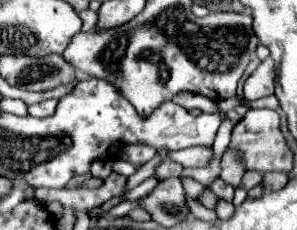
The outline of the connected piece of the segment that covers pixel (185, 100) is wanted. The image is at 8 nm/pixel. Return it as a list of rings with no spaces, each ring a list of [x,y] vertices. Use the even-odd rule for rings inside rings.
[[[180,92],[180,94],[178,94],[178,96],[176,96],[172,102],[174,102],[174,104],[180,104],[180,106],[182,106],[182,108],[186,108],[186,110],[190,110],[190,108],[198,108],[198,110],[202,110],[202,112],[220,114],[220,116],[222,116],[222,120],[226,120],[226,114],[218,110],[218,104],[216,104],[216,102],[208,102],[206,98],[198,96],[198,94]]]

